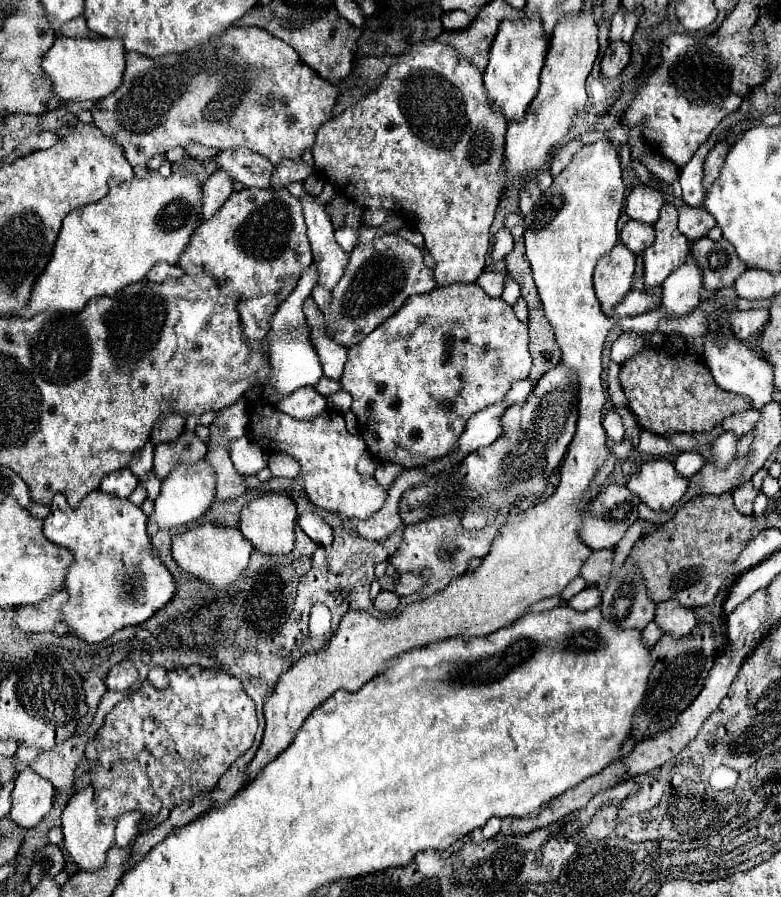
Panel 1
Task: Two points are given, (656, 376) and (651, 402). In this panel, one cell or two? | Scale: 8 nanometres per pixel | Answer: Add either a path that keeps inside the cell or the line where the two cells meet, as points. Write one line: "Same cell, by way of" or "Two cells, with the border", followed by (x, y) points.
Same cell, by way of (652, 388)

